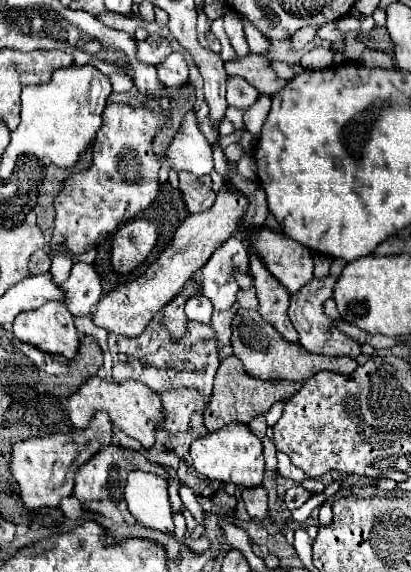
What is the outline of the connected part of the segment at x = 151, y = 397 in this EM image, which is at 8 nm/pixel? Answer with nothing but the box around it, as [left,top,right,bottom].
[67,376,165,448]

